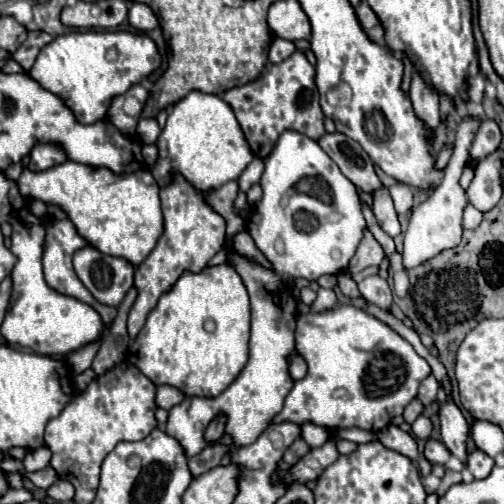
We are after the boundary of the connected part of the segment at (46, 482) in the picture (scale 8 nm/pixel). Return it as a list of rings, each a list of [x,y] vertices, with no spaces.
[[[46,466],[44,470],[40,470],[40,472],[34,472],[34,474],[26,474],[38,488],[42,488],[42,490],[48,490],[56,480],[58,480],[58,476],[56,476],[56,470],[52,470],[50,466]]]

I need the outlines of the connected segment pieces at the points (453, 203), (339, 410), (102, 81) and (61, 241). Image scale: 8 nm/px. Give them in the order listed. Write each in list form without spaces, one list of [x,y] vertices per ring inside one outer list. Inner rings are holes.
[[[464,116],[458,124],[458,132],[456,132],[456,140],[454,140],[454,154],[448,162],[448,166],[444,168],[444,180],[440,184],[440,188],[436,188],[418,208],[414,208],[408,230],[404,234],[404,252],[402,252],[402,262],[404,268],[416,268],[418,264],[434,258],[436,254],[440,254],[442,250],[448,248],[456,248],[462,240],[462,214],[464,208],[468,206],[468,198],[464,188],[460,186],[460,174],[466,166],[468,160],[468,152],[470,146],[474,142],[474,136],[480,128],[482,120],[474,118],[474,116]]]
[[[338,304],[326,312],[308,312],[306,316],[298,316],[296,328],[296,348],[300,356],[308,364],[306,378],[298,380],[290,394],[286,396],[282,412],[272,422],[314,422],[318,426],[328,428],[350,428],[358,426],[370,432],[378,432],[394,416],[402,416],[404,408],[412,398],[416,398],[420,382],[430,374],[428,362],[416,354],[416,350],[390,326],[364,312],[362,308],[350,304]],[[374,352],[382,352],[396,358],[372,358],[378,356]]]
[[[72,32],[56,36],[46,44],[32,70],[28,72],[44,90],[56,94],[64,106],[68,106],[76,120],[82,124],[94,124],[106,116],[110,102],[116,96],[126,94],[134,84],[140,84],[156,68],[162,58],[154,40],[146,34],[134,32]],[[116,46],[120,56],[116,62],[106,60],[106,50]]]
[[[70,218],[56,220],[56,222],[52,222],[50,228],[46,226],[46,246],[44,246],[44,258],[42,258],[42,262],[44,262],[44,278],[46,278],[46,284],[48,284],[50,288],[54,288],[54,290],[60,292],[60,294],[72,296],[72,298],[76,298],[76,300],[80,300],[80,302],[92,306],[92,308],[102,316],[104,324],[112,324],[112,320],[116,318],[116,308],[100,304],[100,302],[86,290],[86,286],[80,282],[80,278],[76,276],[76,272],[74,272],[74,268],[72,268],[72,256],[74,256],[74,252],[80,250],[80,248],[84,248],[86,244],[88,244],[88,242],[78,234],[78,230],[74,228],[74,224],[72,224]]]

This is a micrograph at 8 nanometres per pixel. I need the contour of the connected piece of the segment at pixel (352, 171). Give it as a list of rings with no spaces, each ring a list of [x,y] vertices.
[[[326,132],[324,136],[320,136],[318,144],[338,164],[342,174],[354,182],[354,186],[366,192],[372,192],[372,188],[382,186],[382,182],[374,172],[374,164],[370,156],[364,152],[364,148],[358,142],[350,140],[340,132],[332,132],[332,134]]]

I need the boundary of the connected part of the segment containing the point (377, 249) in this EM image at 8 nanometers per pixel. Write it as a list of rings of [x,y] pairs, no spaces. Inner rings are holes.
[[[366,230],[364,232],[364,238],[360,242],[360,248],[358,248],[358,254],[350,260],[350,266],[348,270],[352,274],[368,268],[368,266],[380,266],[380,262],[386,258],[386,252],[384,248],[378,244],[378,240]]]

